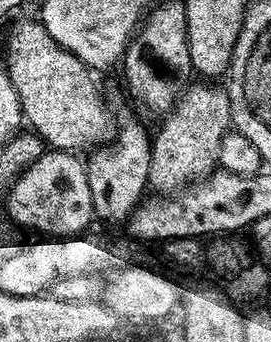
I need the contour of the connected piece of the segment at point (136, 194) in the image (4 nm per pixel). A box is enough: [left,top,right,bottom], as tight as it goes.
[86,122,152,223]

